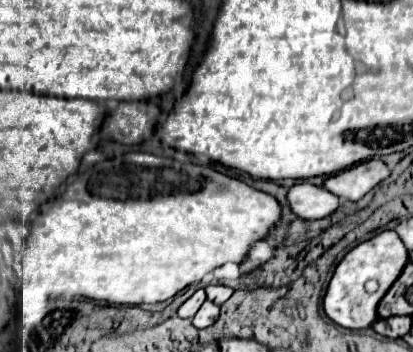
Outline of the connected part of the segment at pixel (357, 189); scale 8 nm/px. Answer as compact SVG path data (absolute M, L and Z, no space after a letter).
M363 160L357 166L345 168L337 174L331 174L323 188L327 188L331 194L337 194L341 200L359 200L369 190L373 190L381 180L389 176L389 168L381 160Z

